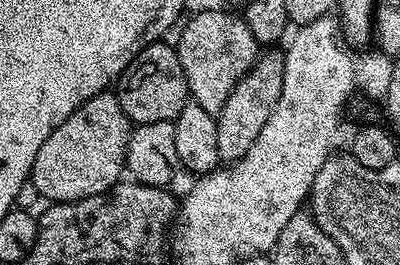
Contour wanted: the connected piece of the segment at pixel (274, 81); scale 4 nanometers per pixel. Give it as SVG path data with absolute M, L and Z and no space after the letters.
M277 50L267 51L270 51L267 55L266 52L259 54L253 69L236 85L236 89L232 91L228 101L216 116L218 157L227 164L237 163L244 157L244 153L248 153L248 149L252 149L252 141L260 137L260 129L264 129L268 117L272 117L280 101L280 93L284 85L284 58L279 52L278 55L274 52Z

